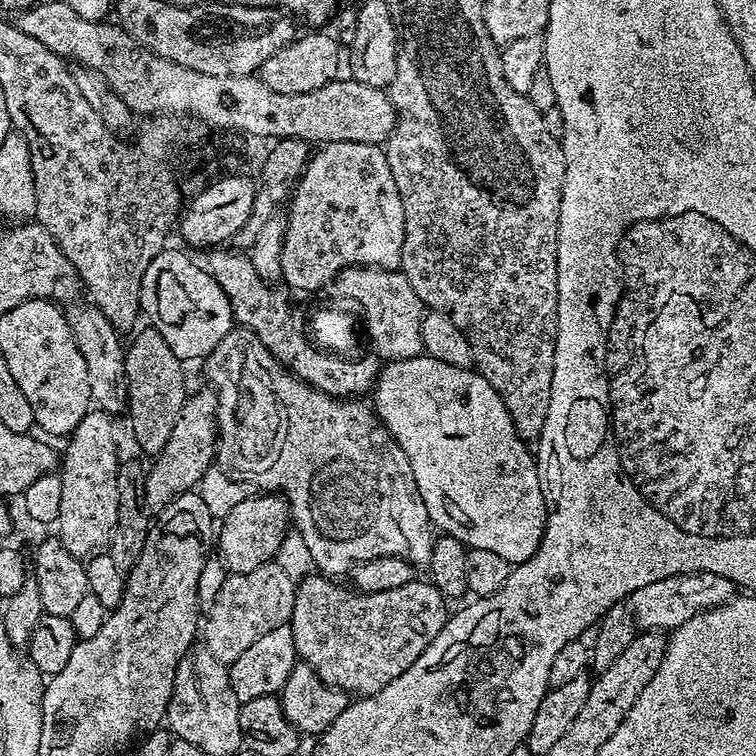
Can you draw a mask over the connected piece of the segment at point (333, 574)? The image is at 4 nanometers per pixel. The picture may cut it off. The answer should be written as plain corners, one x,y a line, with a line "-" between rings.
239,326
233,327
231,332
226,334
226,338
222,338
222,342
218,342
218,346
206,358
206,365
208,364
208,380
213,384
216,398
216,459
215,463
224,470
224,472
231,474
233,477
239,478
241,481
252,485
253,489
263,490
268,494
279,494
283,499
287,500
290,509
290,520
294,525
295,531
302,534
302,542
306,542
306,546
310,549
310,558
312,559
315,571
323,574
329,578
340,578
340,575
351,573
356,565
364,560
373,560
374,558
382,558
383,556
400,556
403,560
407,560
413,566
427,566
430,562
430,550
432,549
432,542
434,539
434,528
428,519
428,511
426,510
426,502
422,502
422,494
418,494
418,482
414,482
414,470
410,470
410,458
406,458
406,454
402,450
402,446
398,446
398,442
386,430
386,426
380,423
380,417
376,414
376,409
371,403
363,404
363,399
360,398
341,398
339,396
331,396
322,390
318,390
314,386
310,386
305,380
300,380
295,374
288,371
279,360
276,360
274,354
266,348
266,346
258,339
249,328
242,328

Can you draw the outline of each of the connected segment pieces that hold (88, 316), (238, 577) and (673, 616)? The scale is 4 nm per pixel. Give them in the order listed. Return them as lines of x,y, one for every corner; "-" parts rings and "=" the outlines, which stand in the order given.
61,282
57,286
54,296
62,305
64,317
70,326
70,334
74,334
74,342
82,354
82,359
86,361
86,382
90,382
92,404
102,412
123,413
128,407
128,384
124,380
126,348
123,343
120,345
121,333
117,332
116,328
102,314
102,310
98,310
95,304
84,298
75,300
77,285
75,283
73,283
74,285
67,284
=
274,562
258,566
258,570
250,570
246,574
229,574
226,582
222,582
222,590
218,590
218,598
212,600
203,617
203,647
208,648
218,662
234,663
250,645
258,642
258,638
291,621
296,586
297,581
291,580
286,570
=
687,572
662,578
662,582
650,582
650,586
634,590
628,595
626,607
630,610
637,629
668,634
672,629
682,626
682,622
690,622
694,614
722,606
737,592
736,585
730,582
730,578
722,578
722,574

